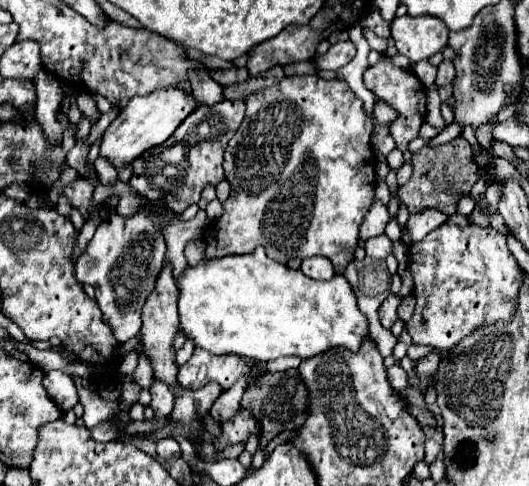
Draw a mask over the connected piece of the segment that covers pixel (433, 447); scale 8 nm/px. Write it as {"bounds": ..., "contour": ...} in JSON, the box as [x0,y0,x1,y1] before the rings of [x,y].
{"bounds":[425,439,442,465],"contour":[[[428,439],[425,442],[425,463],[430,465],[437,460],[442,446],[435,439]]]}

